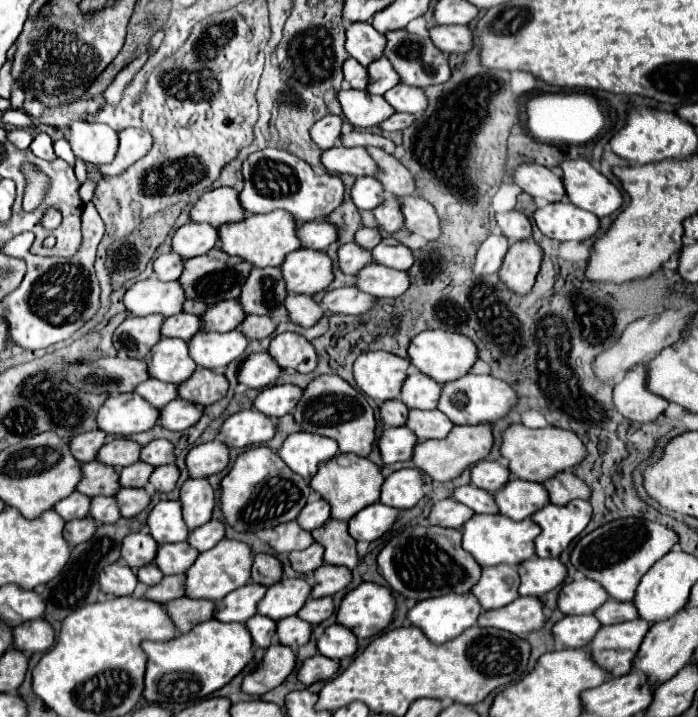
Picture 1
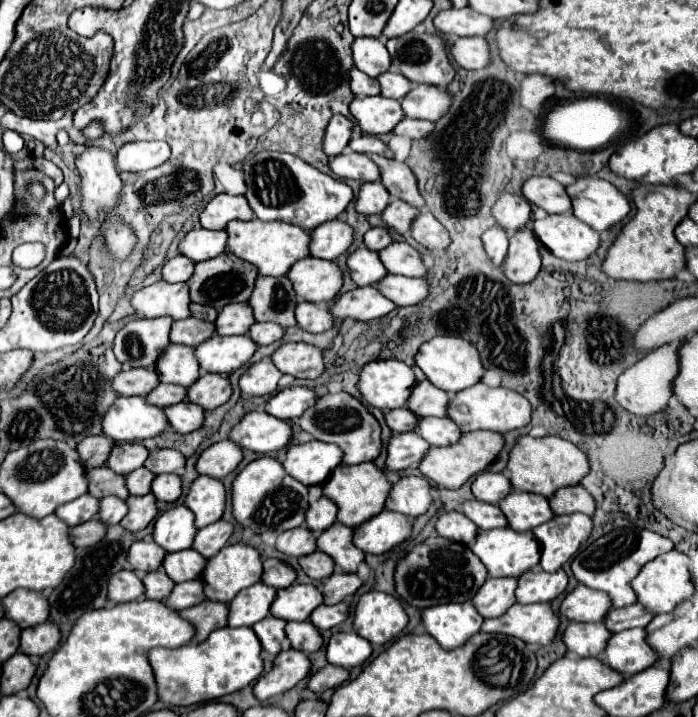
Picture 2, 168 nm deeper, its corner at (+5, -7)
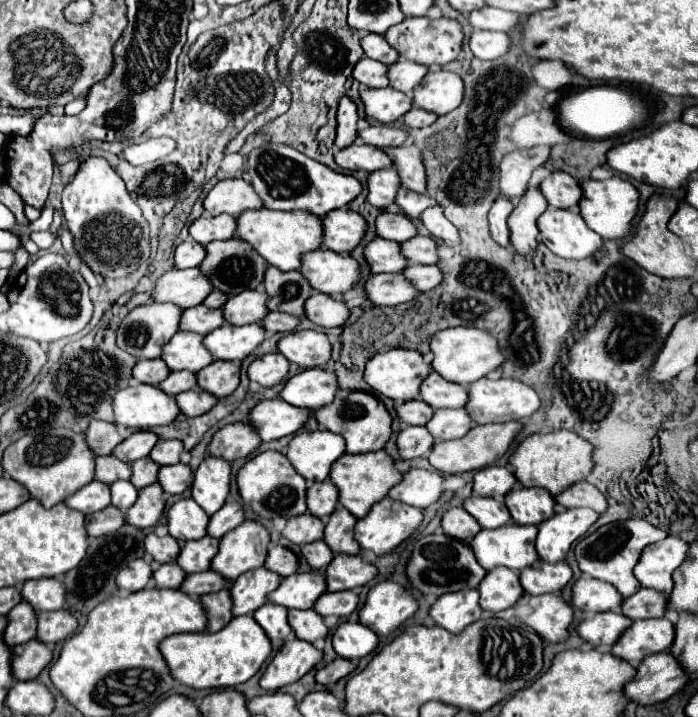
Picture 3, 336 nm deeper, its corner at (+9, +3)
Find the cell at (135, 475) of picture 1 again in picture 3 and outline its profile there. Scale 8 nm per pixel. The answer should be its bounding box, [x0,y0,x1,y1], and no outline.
[131,458,159,490]

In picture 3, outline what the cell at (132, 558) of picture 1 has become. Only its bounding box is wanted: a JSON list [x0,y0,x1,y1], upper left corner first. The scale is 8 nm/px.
[145,534,179,562]

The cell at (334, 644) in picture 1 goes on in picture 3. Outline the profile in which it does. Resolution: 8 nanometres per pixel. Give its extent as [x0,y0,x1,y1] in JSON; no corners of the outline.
[333,622,379,662]

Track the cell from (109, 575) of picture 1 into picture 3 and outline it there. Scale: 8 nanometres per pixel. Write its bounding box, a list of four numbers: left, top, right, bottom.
[117,558,153,592]

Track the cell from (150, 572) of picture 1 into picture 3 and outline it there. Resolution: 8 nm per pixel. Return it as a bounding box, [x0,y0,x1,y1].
[153,562,185,588]

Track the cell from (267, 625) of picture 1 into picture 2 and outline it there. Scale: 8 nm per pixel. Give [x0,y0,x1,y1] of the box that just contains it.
[253,616,285,656]

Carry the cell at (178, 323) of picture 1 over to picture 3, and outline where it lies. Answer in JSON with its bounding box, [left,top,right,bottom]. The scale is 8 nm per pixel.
[181,304,227,334]

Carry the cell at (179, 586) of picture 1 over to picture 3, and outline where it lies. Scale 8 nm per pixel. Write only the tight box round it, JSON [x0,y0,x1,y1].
[181,570,233,598]

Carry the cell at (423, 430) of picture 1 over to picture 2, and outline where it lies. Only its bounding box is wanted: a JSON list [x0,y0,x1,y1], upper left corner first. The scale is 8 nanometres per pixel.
[415,416,461,446]

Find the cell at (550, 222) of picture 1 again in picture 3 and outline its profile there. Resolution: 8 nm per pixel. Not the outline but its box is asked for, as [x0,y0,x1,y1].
[537,208,603,260]

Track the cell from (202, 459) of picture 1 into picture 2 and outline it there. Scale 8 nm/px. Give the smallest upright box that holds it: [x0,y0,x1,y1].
[197,440,243,480]

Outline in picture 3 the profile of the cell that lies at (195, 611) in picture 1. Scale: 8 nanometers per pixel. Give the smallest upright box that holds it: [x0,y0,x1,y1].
[201,590,233,632]

